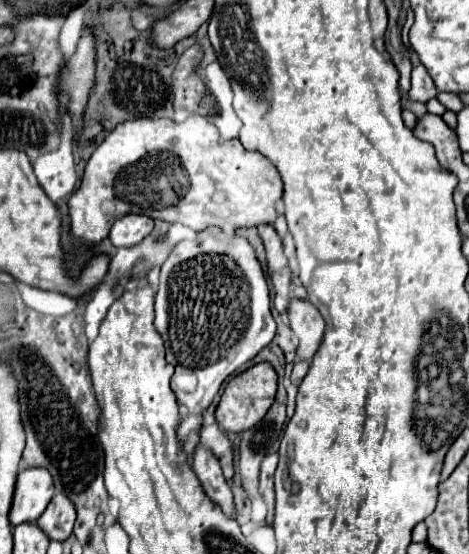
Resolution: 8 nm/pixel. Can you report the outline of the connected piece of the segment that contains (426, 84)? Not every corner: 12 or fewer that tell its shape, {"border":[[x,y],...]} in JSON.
{"border":[[422,67],[412,71],[412,101],[428,101],[438,95],[428,71]]}

